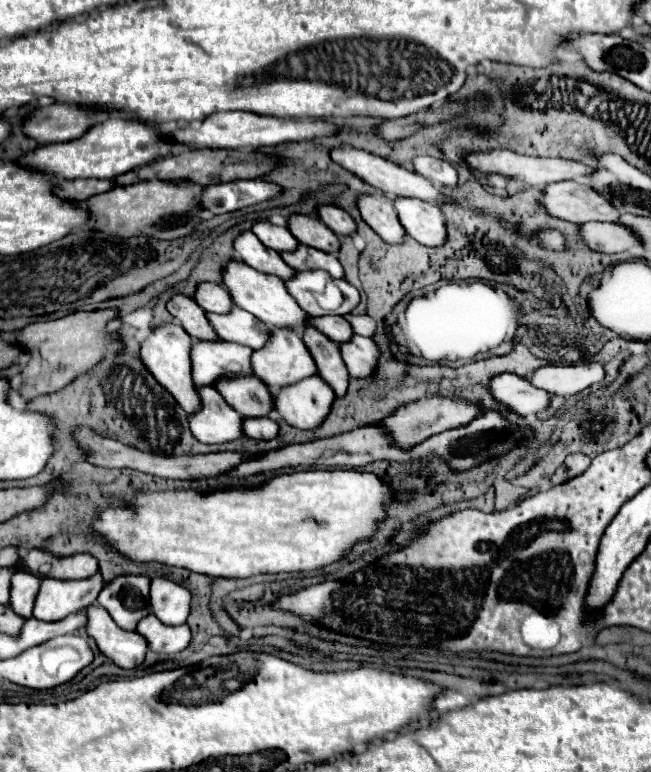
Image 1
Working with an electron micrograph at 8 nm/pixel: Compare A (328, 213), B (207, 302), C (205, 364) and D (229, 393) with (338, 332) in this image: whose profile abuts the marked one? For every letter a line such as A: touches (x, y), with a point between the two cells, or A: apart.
A: apart
B: apart
C: apart
D: apart

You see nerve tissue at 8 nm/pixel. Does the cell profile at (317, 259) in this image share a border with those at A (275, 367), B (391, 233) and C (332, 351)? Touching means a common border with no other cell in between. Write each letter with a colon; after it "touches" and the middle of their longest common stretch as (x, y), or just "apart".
A: apart
B: apart
C: apart

